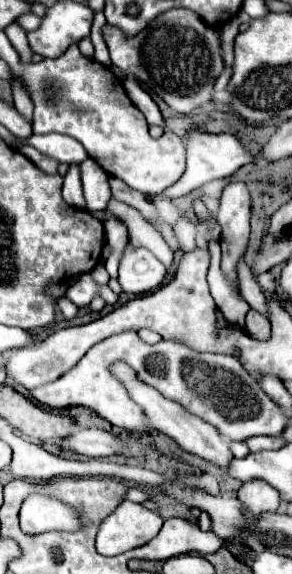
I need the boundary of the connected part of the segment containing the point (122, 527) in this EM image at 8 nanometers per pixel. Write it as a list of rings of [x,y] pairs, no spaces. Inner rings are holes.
[[[123,501],[119,509],[109,515],[97,533],[97,553],[115,557],[153,539],[163,525],[159,513],[145,509],[139,503]]]

